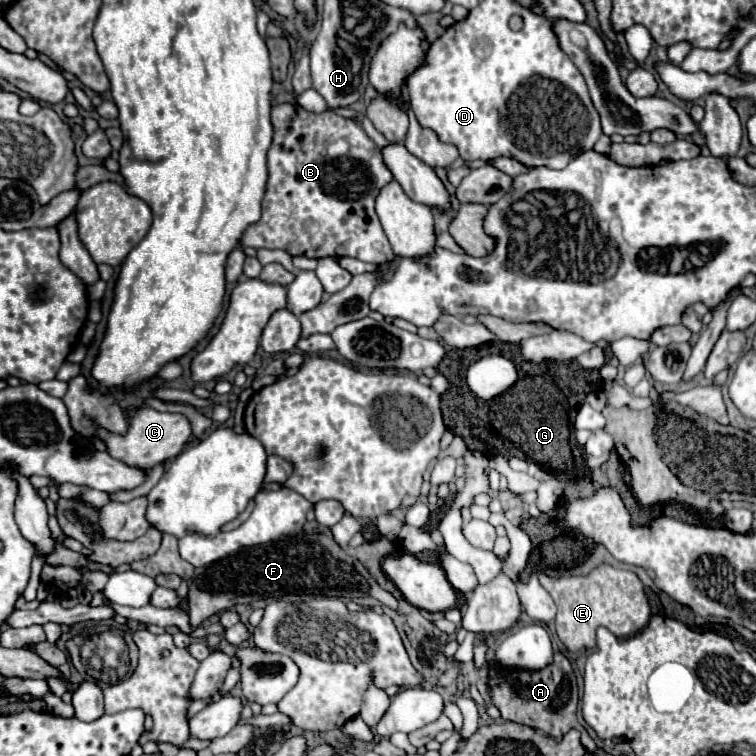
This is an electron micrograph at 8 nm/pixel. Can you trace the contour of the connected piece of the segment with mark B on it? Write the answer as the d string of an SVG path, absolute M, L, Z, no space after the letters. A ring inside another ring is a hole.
M276 104L272 108L272 124L274 124L274 140L268 150L268 190L262 202L262 218L260 222L248 226L242 236L242 246L252 248L280 248L292 256L306 258L342 258L352 256L362 262L384 264L394 258L392 246L380 228L378 216L374 212L374 198L380 188L392 180L390 170L382 162L380 148L366 136L360 124L354 120L342 118L334 112L314 114L304 110L298 104ZM346 140L350 144L350 152L340 158L324 156L324 142Z

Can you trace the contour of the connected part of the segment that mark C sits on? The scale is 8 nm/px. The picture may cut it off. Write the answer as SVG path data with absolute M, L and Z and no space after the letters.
M144 408L138 412L130 414L130 422L128 422L128 434L126 436L116 436L110 434L106 430L100 430L98 436L102 440L106 440L108 444L108 454L116 460L124 460L130 466L140 466L150 470L154 464L168 460L172 456L178 456L180 450L184 448L184 444L188 442L192 434L192 426L190 420L184 414L170 414L170 412L158 412L152 408Z

